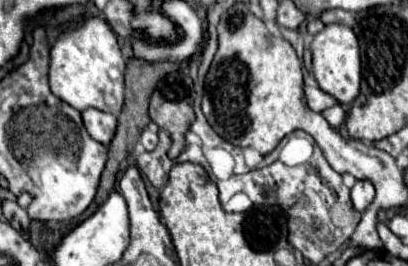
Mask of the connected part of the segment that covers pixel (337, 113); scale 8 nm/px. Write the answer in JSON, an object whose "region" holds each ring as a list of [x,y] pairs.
{"region":[[[342,106],[328,108],[326,112],[322,112],[322,116],[328,120],[328,124],[330,124],[334,130],[340,130],[340,128],[342,128],[342,124],[344,124],[344,118],[346,118],[346,114],[344,114]]]}

